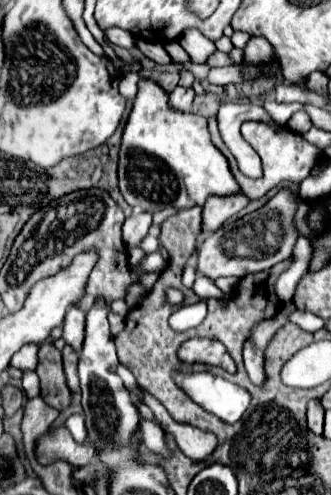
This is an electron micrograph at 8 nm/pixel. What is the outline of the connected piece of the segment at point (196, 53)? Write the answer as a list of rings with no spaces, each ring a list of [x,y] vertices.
[[[190,28],[186,30],[180,38],[178,38],[180,46],[190,54],[192,62],[206,62],[214,52],[216,52],[216,46],[210,38],[206,38],[200,30],[196,28]]]

